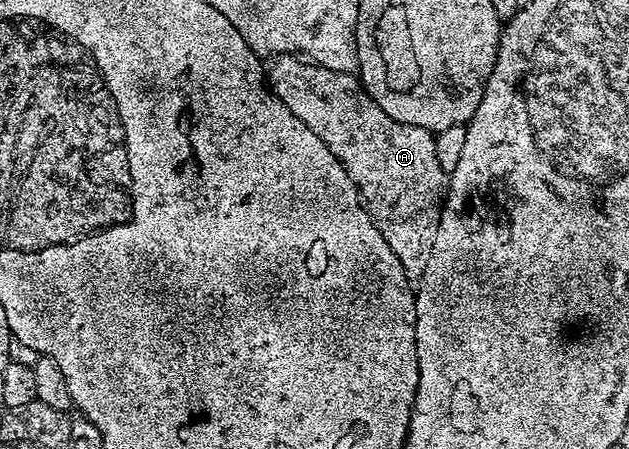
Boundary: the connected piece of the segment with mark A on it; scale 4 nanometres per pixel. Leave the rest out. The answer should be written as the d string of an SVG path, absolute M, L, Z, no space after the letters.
M282 54L271 67L271 90L278 95L322 141L335 153L337 160L347 169L351 181L361 195L361 202L373 218L373 224L383 233L387 245L399 257L403 269L408 273L410 280L420 280L425 274L427 265L431 261L431 253L435 249L435 237L439 233L441 208L446 195L437 195L437 191L447 191L447 175L440 168L436 160L436 138L434 132L407 125L387 117L383 109L377 111L379 105L373 107L376 101L369 103L372 97L357 99L357 91L353 87L345 87L345 79L337 79L337 71L324 67L322 71L313 71L313 62L302 61L296 54Z

